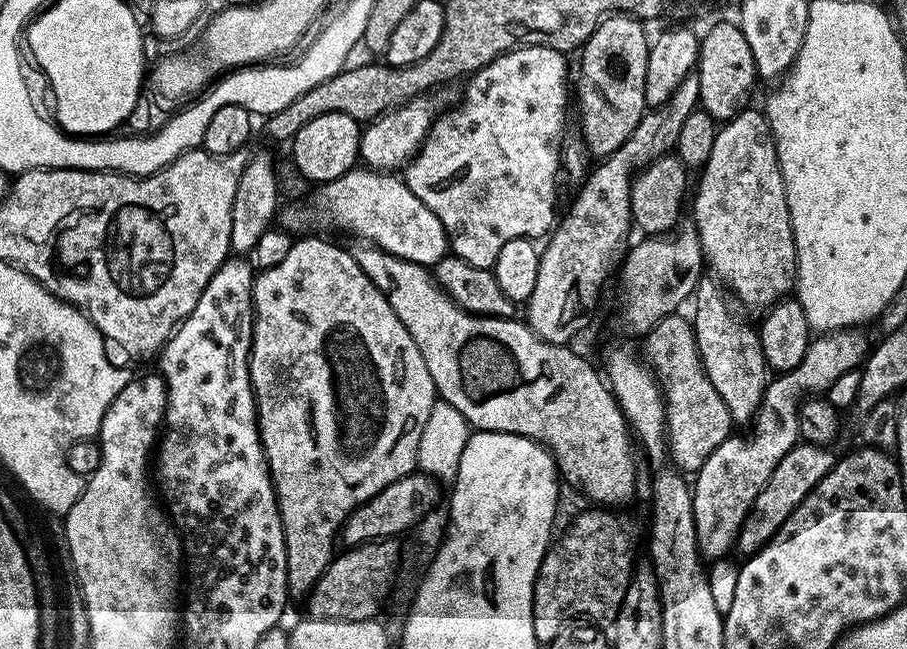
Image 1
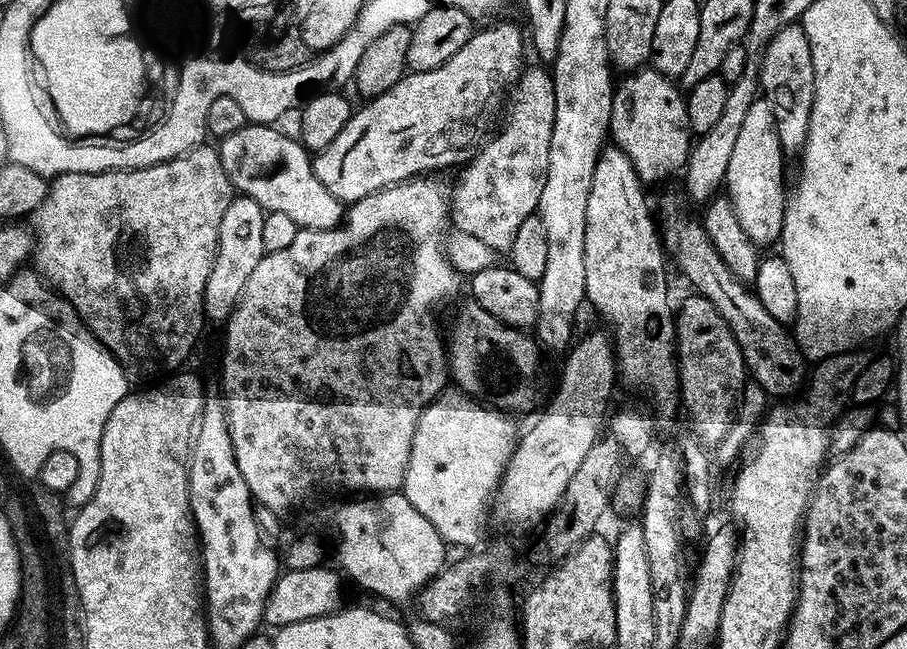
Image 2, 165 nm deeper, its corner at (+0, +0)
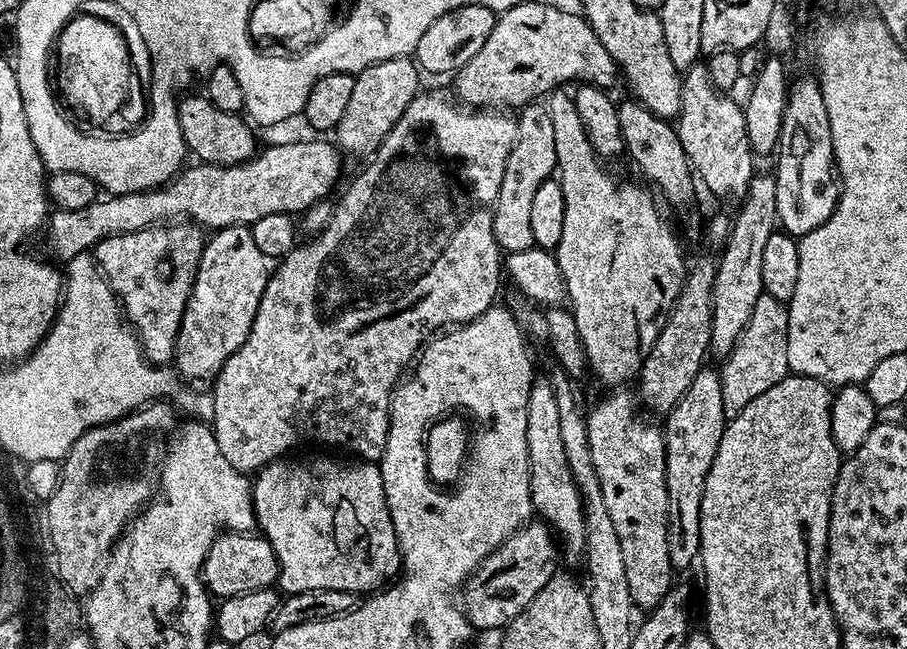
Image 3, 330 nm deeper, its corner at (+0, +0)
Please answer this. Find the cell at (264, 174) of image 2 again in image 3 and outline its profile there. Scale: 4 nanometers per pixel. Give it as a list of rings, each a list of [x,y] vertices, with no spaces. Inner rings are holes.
[[[203,94],[187,96],[179,101],[176,118],[180,123],[179,134],[183,147],[187,151],[189,148],[199,163],[240,164],[257,155],[258,147],[256,148],[256,136],[252,133],[253,125],[243,115],[218,110],[218,106],[211,104]]]

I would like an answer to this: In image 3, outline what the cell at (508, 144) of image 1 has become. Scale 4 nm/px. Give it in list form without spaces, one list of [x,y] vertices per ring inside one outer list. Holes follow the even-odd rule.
[[[543,103],[525,104],[518,112],[516,141],[512,143],[506,158],[506,170],[502,174],[502,186],[492,208],[492,233],[496,245],[505,253],[521,252],[533,247],[530,231],[530,209],[534,194],[542,182],[557,171],[558,161],[554,150],[553,113],[543,108]]]

